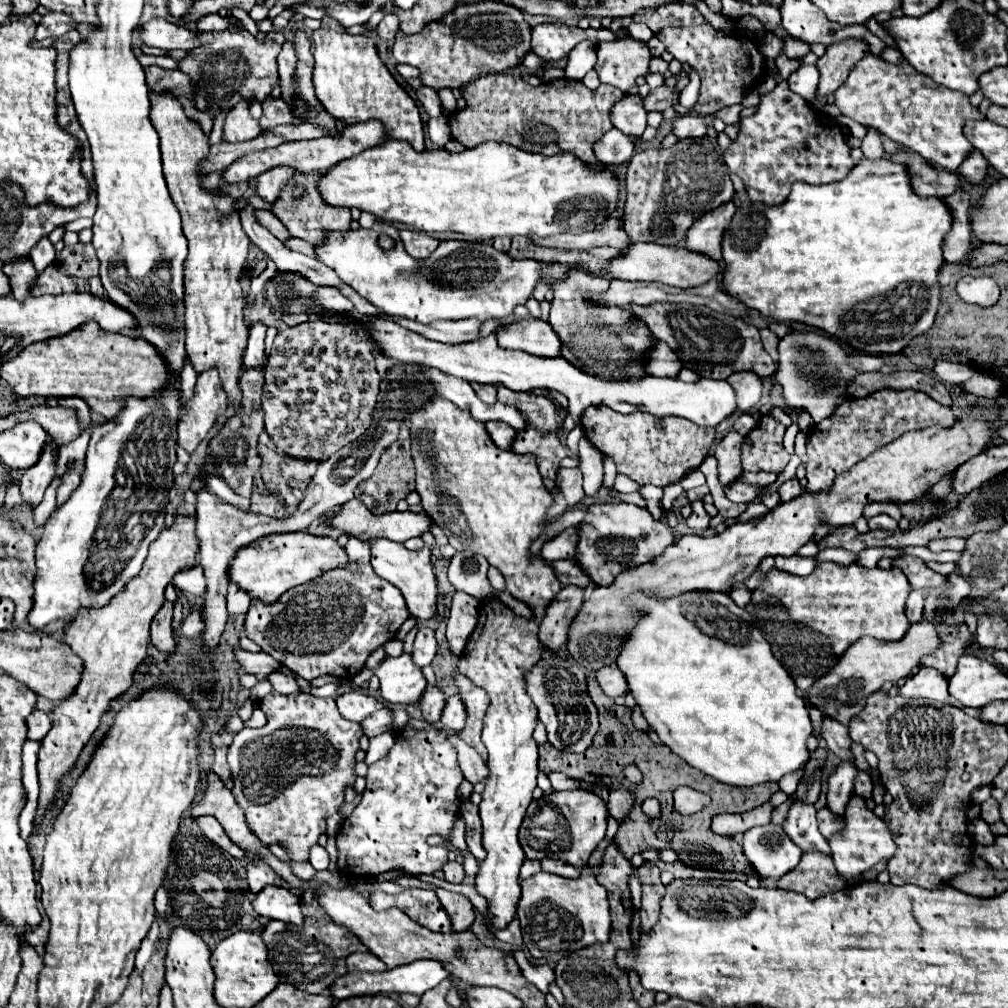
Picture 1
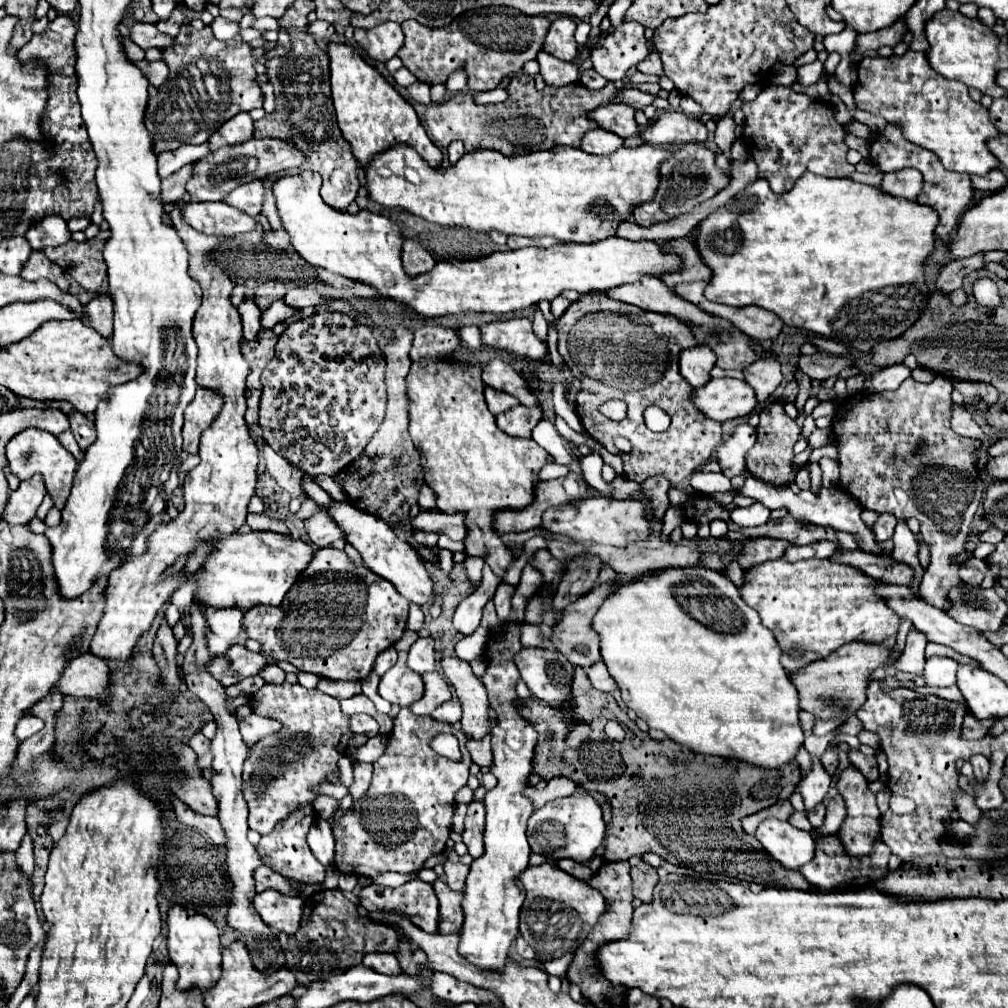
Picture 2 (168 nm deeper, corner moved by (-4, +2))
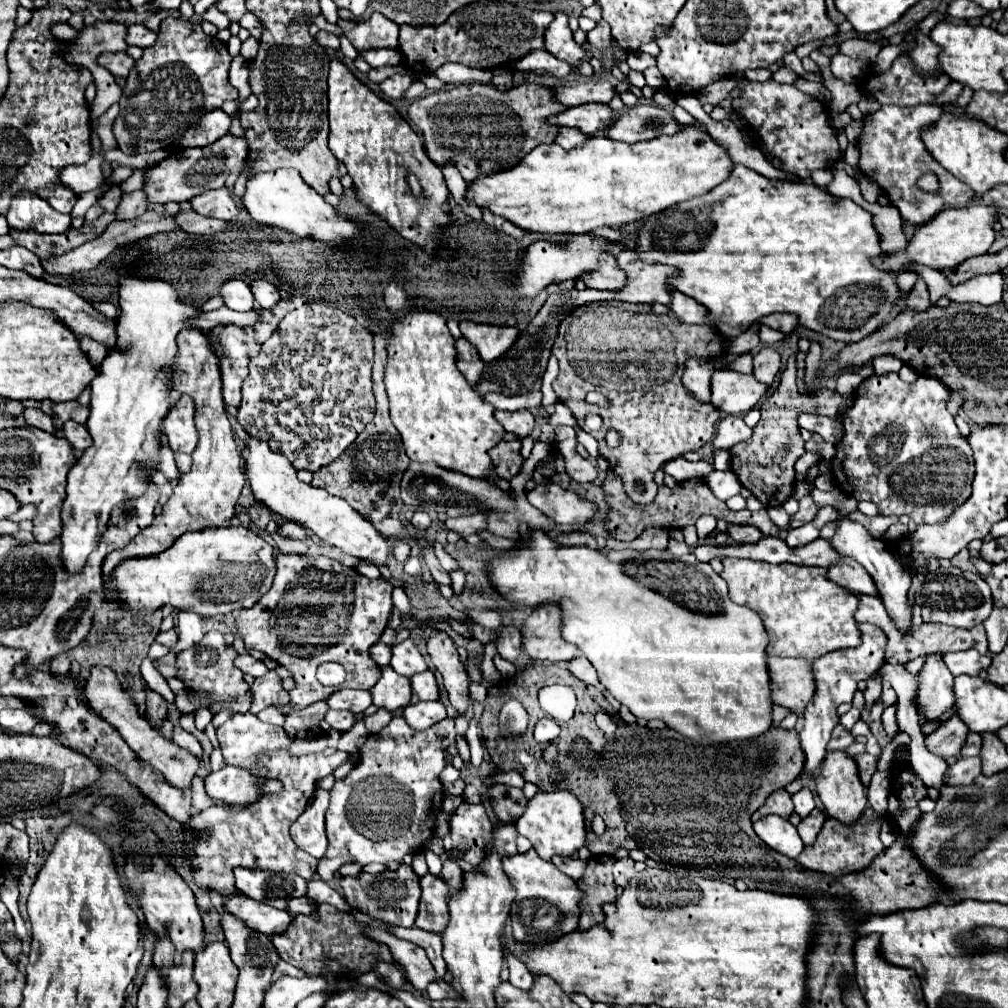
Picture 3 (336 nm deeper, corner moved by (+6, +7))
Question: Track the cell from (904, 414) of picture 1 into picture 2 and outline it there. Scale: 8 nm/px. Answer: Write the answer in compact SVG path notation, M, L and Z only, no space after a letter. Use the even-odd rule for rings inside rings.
M936 376L930 384L906 378L898 390L886 390L886 392L862 390L848 396L838 406L832 426L840 464L838 486L844 488L848 494L852 494L866 510L890 512L900 520L914 516L920 522L922 542L928 544L930 548L930 566L924 572L918 596L944 612L950 610L948 592L952 588L958 588L962 582L958 576L960 566L952 562L952 556L964 552L970 526L974 522L974 516L980 508L984 494L984 484L980 484L980 476L974 468L976 464L974 454L980 446L980 440L962 438L950 428L950 416L952 416L950 392L952 392L952 380L944 376ZM918 442L926 442L926 450L922 450L920 454L914 452ZM954 474L964 476L964 480L956 480Z

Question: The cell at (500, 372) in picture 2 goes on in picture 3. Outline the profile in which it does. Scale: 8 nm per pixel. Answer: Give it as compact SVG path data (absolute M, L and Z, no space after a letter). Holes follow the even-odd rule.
M456 339L456 365L470 385L476 385L482 377L484 363L478 357L478 351L466 339Z

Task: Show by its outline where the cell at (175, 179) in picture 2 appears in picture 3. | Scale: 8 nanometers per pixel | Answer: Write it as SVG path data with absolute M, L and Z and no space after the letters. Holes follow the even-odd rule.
M134 191L134 193L128 193L122 197L122 201L116 209L116 219L130 221L130 219L142 215L146 209L148 209L148 203L144 197L144 191Z

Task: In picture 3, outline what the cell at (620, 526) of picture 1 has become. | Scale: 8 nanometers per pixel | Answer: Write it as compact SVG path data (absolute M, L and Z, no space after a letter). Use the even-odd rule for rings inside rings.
M538 485L528 491L528 501L558 525L584 525L598 511L594 503L580 499L560 485Z

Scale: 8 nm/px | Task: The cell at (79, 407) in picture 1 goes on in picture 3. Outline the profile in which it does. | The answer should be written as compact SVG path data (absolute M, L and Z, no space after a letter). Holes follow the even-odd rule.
M74 421L64 423L62 433L64 433L64 437L72 443L72 447L74 447L78 453L82 453L84 449L88 449L88 447L92 445L92 437L90 437L88 429L86 429L84 425L80 425L80 423L74 423Z

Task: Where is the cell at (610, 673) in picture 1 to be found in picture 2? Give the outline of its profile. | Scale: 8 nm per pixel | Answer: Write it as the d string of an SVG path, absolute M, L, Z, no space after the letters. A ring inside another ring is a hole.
M596 662L594 666L590 666L588 678L590 678L592 686L598 688L598 690L602 690L602 692L614 692L616 690L614 678L610 678L610 672L606 670L604 662Z

